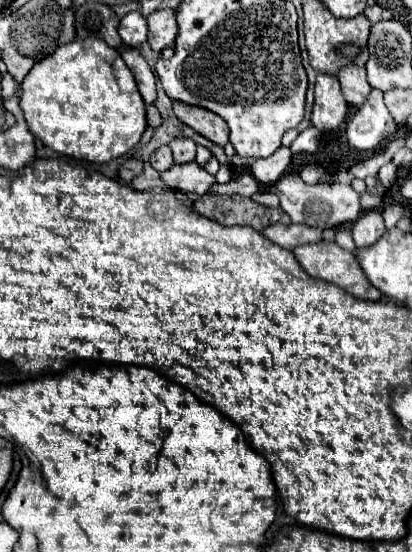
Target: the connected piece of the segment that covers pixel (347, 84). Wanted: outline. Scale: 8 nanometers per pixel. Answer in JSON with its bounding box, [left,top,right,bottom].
[339,64,371,108]

